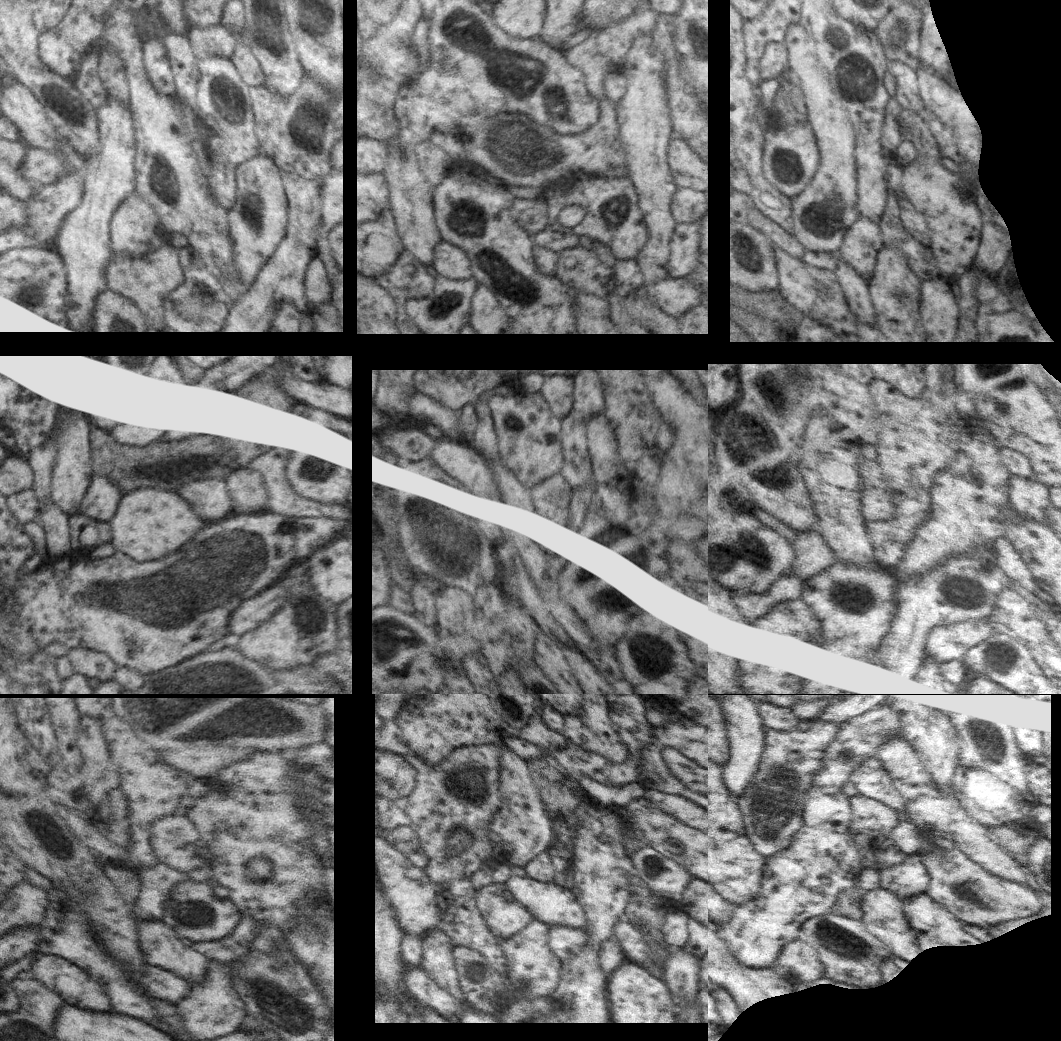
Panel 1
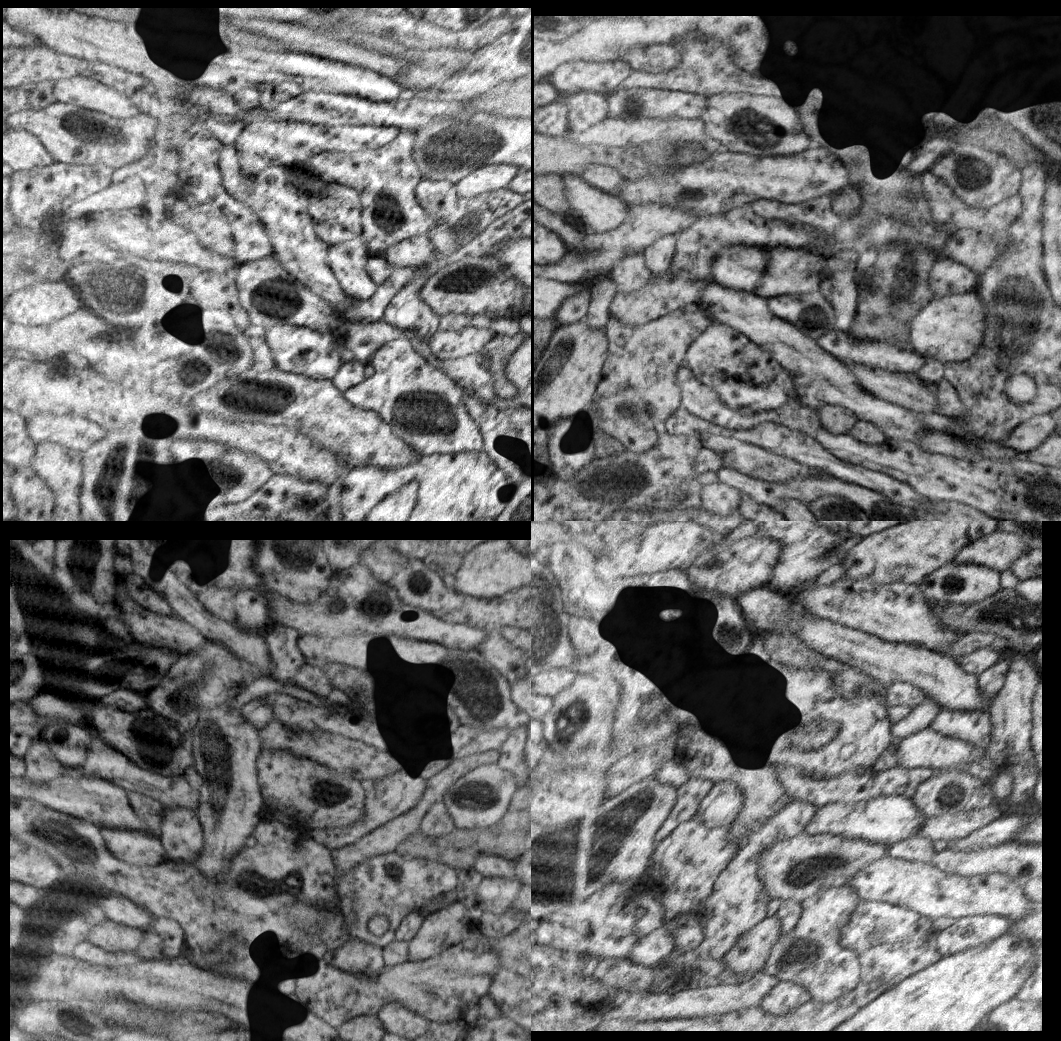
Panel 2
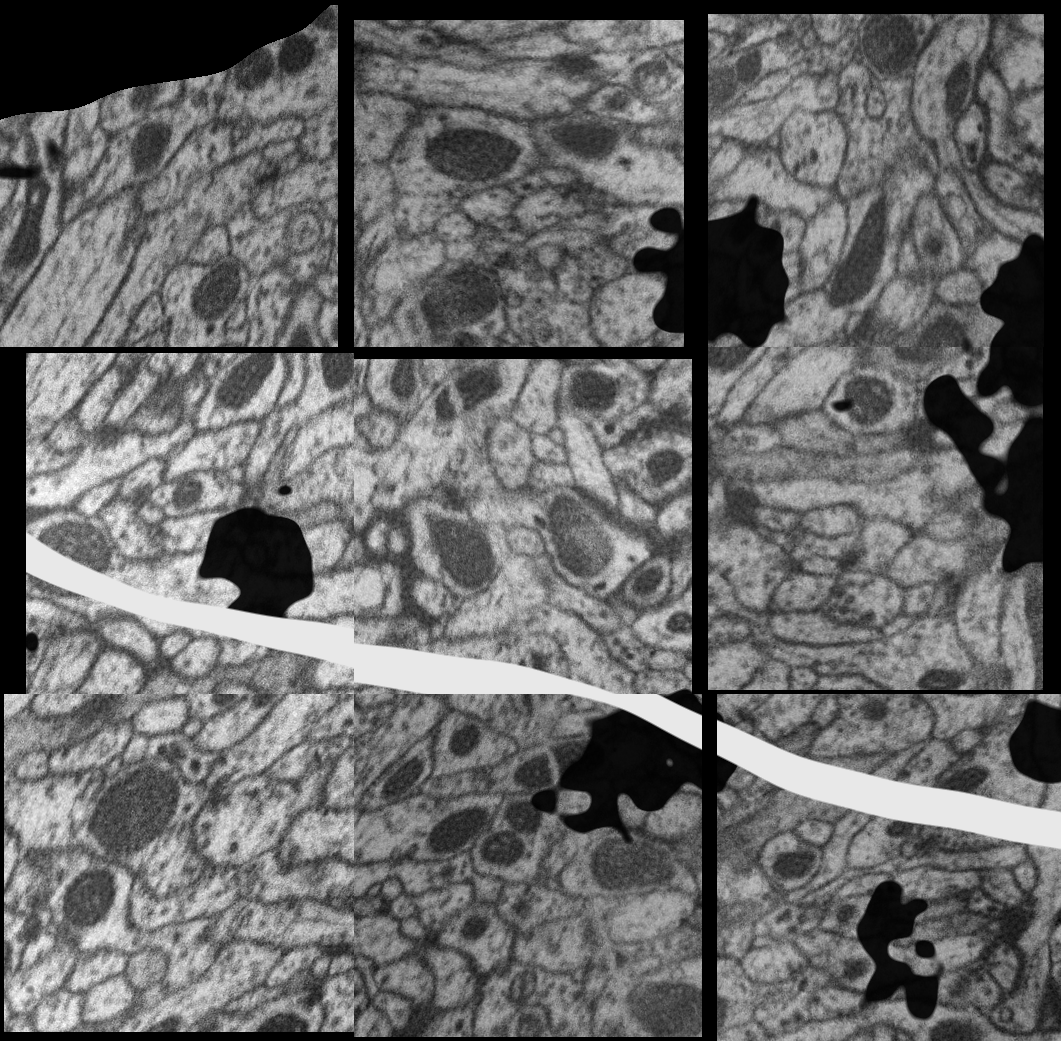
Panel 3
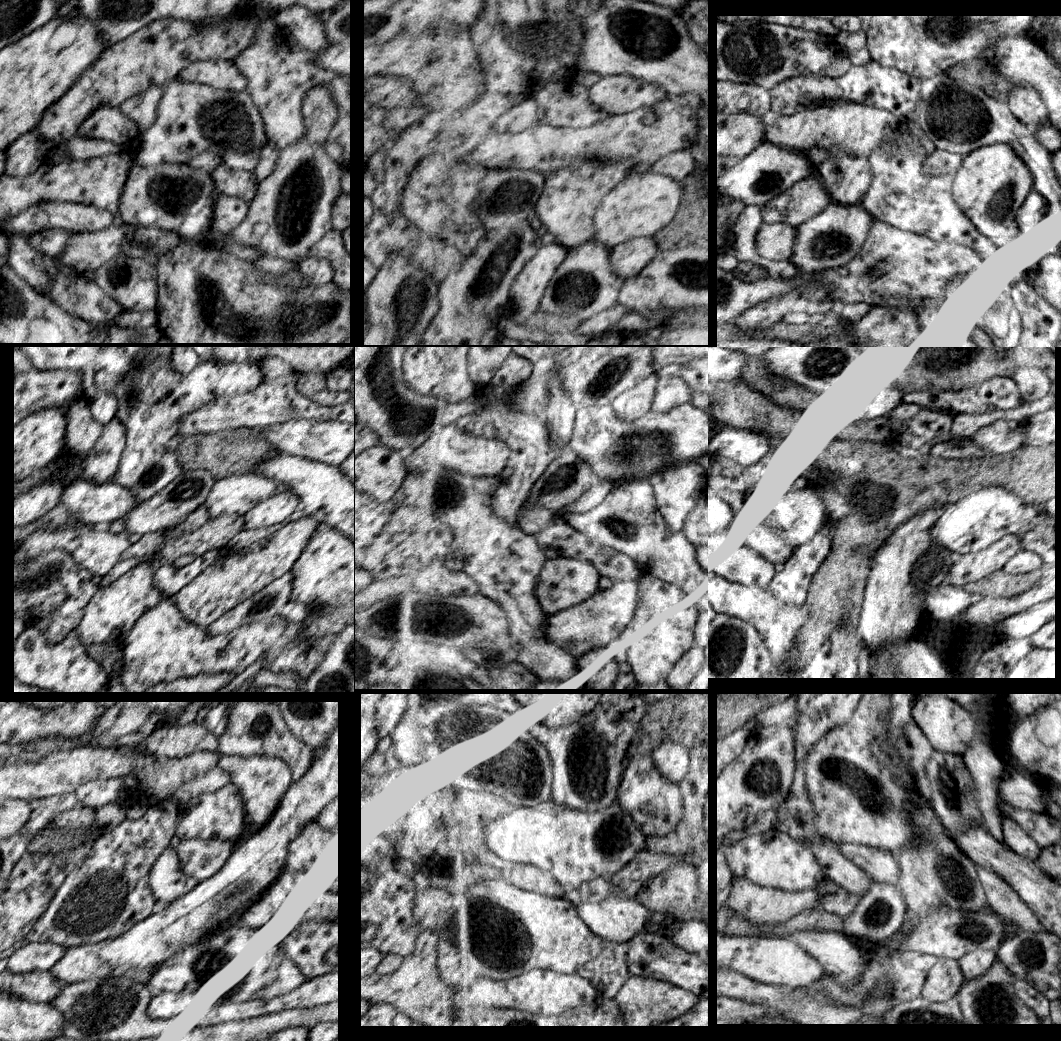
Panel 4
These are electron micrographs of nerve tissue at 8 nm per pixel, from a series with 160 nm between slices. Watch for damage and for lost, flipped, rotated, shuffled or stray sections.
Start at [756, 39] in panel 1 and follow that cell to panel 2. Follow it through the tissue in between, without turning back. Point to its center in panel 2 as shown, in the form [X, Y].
[280, 640]

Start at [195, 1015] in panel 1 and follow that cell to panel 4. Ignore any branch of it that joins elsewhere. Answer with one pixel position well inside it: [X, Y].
[228, 126]

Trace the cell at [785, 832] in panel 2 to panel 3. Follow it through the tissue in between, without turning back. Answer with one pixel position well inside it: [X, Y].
[268, 305]

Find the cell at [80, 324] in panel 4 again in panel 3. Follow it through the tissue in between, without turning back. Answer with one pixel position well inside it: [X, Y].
[59, 544]

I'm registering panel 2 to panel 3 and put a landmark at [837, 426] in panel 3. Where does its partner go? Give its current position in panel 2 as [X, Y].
[804, 118]

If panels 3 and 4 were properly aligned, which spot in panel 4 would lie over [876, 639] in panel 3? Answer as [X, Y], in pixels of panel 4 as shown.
[766, 587]

